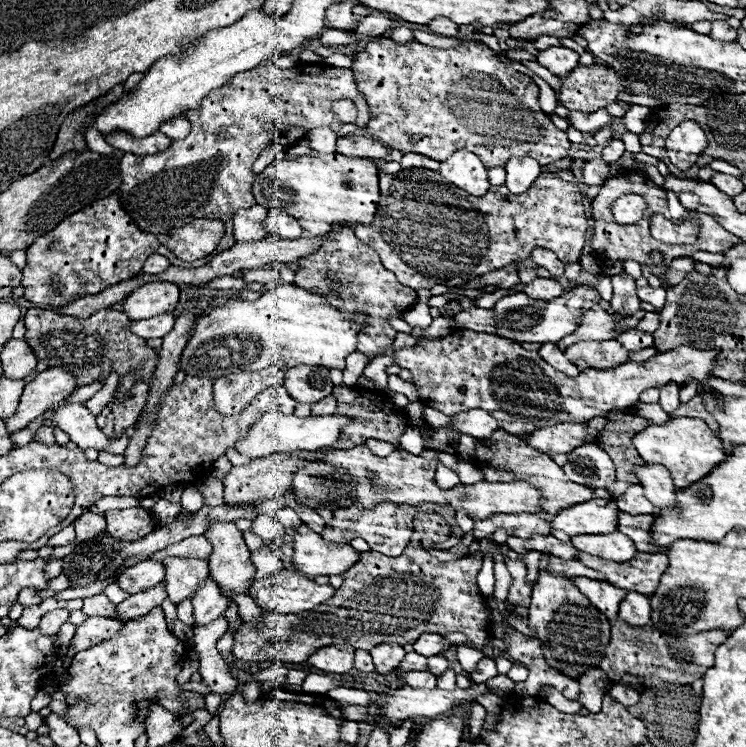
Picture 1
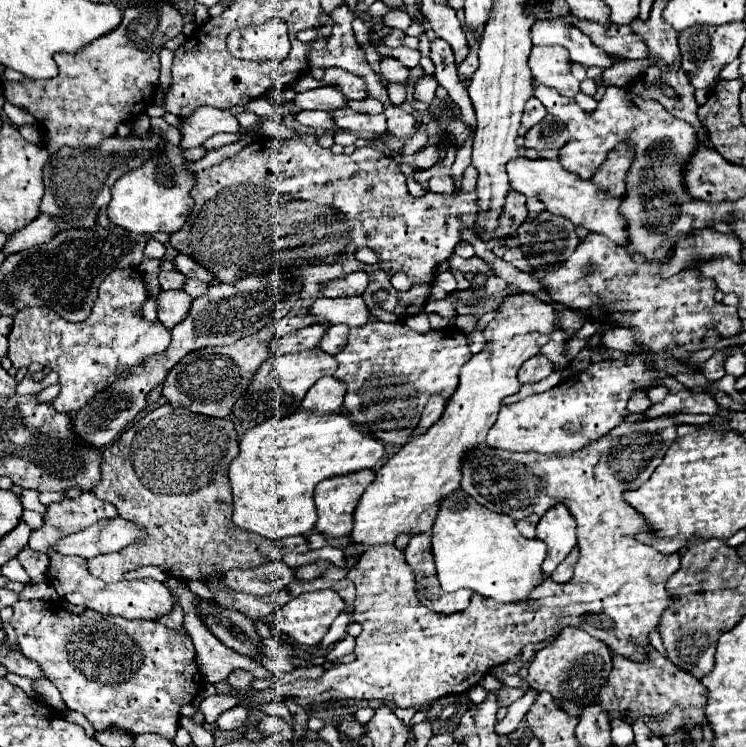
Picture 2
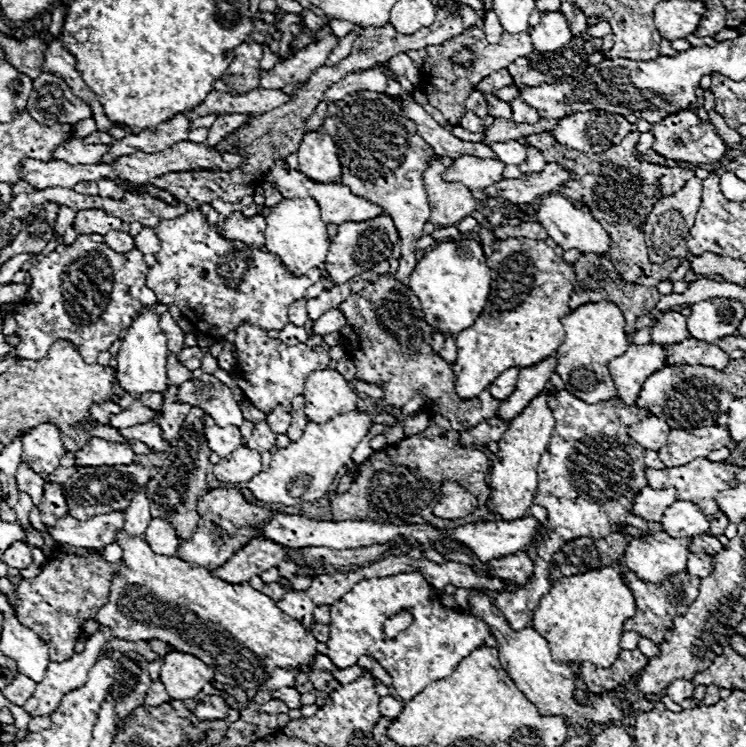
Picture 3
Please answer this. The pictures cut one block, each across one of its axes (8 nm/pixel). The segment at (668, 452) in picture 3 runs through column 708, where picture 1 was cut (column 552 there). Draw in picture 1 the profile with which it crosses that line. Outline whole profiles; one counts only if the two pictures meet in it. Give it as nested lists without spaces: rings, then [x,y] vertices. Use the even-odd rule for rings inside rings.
[[[564,422],[556,426],[544,426],[532,432],[526,444],[536,446],[544,454],[568,454],[574,448],[584,446],[588,440],[588,422]]]

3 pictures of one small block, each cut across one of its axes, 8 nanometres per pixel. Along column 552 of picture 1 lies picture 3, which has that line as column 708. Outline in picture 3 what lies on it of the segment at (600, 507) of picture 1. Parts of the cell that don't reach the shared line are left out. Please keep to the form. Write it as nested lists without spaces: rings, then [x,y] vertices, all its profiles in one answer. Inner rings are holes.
[[[677,500],[664,511],[660,523],[672,538],[692,538],[710,528],[708,516],[694,502]]]

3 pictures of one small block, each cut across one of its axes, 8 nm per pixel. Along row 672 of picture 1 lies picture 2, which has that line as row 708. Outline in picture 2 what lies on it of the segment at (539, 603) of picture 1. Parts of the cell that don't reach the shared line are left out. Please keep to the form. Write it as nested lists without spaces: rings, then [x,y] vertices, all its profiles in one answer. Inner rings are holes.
[[[562,628],[560,638],[548,642],[542,646],[528,670],[528,688],[534,688],[538,692],[550,692],[554,696],[554,702],[568,714],[580,716],[582,710],[590,704],[598,702],[598,692],[606,684],[608,676],[612,672],[612,652],[602,642],[590,636],[588,632],[580,628]]]

